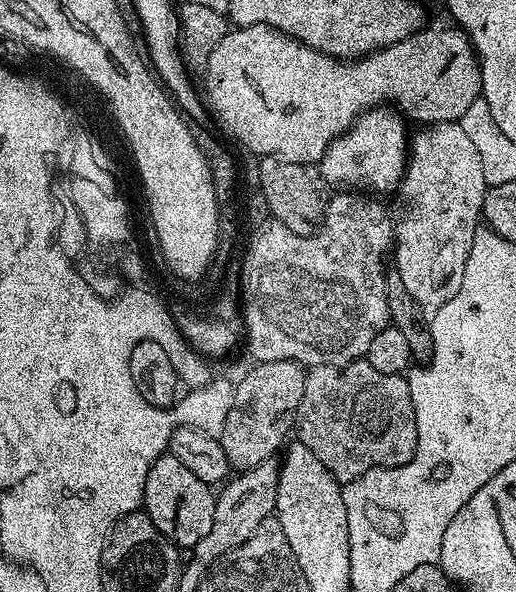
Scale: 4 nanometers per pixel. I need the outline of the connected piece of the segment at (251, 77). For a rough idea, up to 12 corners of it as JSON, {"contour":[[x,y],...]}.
{"contour":[[270,25],[209,55],[214,116],[314,166],[372,106],[427,125],[481,97],[471,38],[354,59]]}

